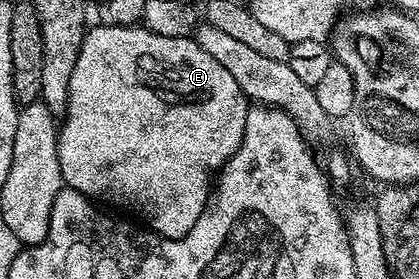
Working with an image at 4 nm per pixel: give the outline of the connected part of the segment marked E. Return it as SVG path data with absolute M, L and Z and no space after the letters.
M94 25L87 30L84 45L80 47L80 57L76 59L76 69L72 69L72 81L68 87L68 105L66 113L58 129L58 156L60 157L60 173L62 182L67 187L76 189L80 193L90 196L95 201L101 199L119 199L132 207L138 203L138 211L147 228L155 235L164 239L179 239L200 221L200 213L204 213L206 203L210 200L212 184L222 170L223 165L240 149L240 141L244 137L244 121L248 110L246 95L236 85L232 73L220 65L204 49L200 49L197 38L194 37L160 37L160 33L152 33L146 27L106 27Z

